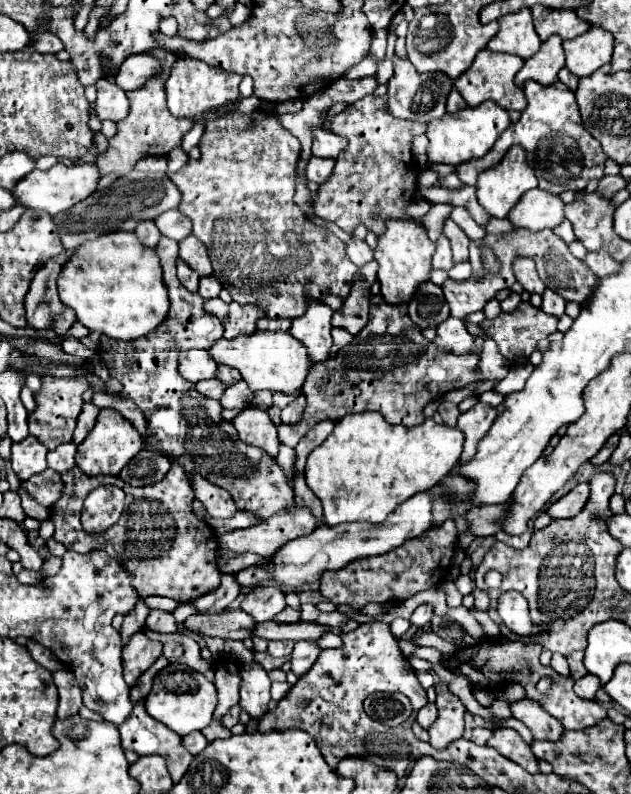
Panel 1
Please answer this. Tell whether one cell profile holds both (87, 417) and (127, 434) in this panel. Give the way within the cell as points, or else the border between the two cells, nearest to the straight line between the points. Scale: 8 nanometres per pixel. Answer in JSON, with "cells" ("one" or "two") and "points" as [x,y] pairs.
{"cells":"two","points":[[77,447],[84,441],[84,438],[86,438],[86,436],[90,433],[90,430],[94,428],[98,414],[100,413],[101,409]]}

